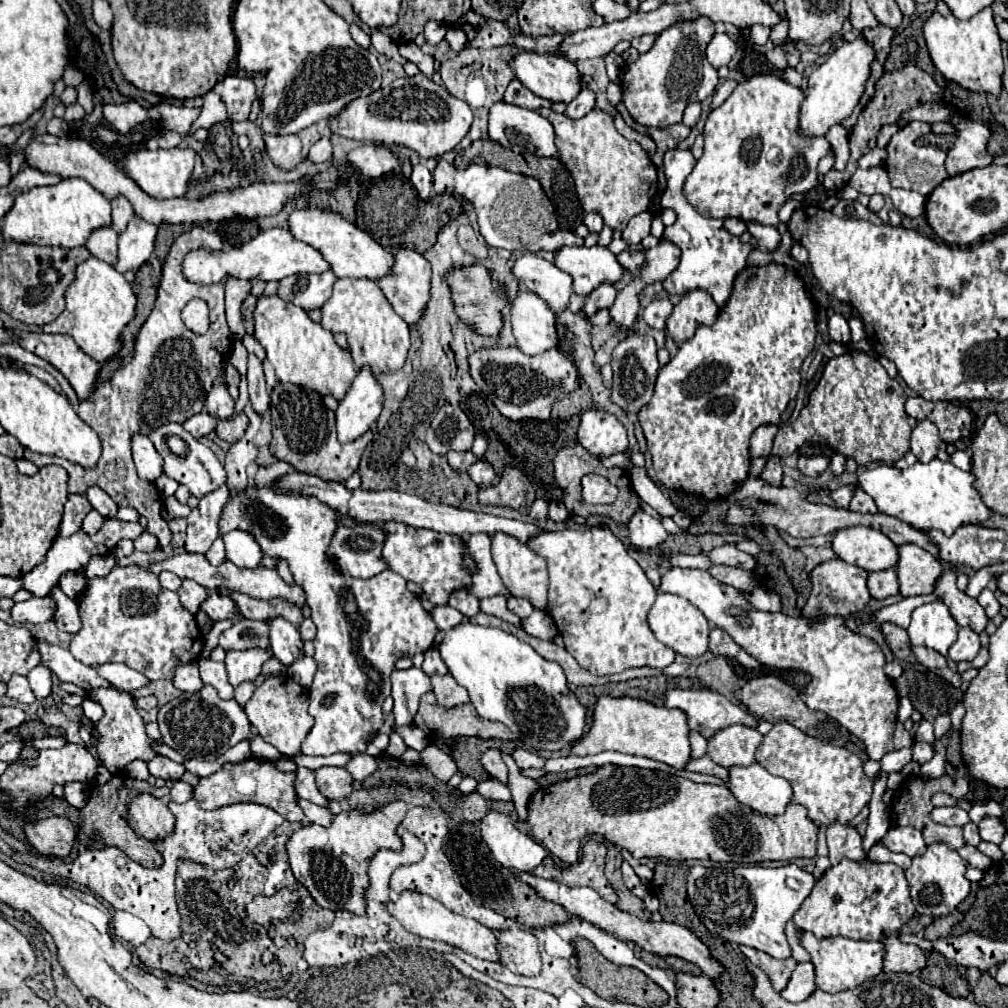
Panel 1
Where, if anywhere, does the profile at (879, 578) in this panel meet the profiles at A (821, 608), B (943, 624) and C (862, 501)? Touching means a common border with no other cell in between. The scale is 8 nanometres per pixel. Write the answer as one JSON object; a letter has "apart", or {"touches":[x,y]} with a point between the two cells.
{"A":{"touches":[867,586]},"B":"apart","C":"apart"}

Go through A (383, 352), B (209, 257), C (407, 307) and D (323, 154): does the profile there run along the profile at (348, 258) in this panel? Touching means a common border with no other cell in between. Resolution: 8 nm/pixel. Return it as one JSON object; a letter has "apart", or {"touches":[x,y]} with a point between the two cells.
{"A":{"touches":[358,278]},"B":{"touches":[312,246]},"C":{"touches":[392,267]},"D":"apart"}

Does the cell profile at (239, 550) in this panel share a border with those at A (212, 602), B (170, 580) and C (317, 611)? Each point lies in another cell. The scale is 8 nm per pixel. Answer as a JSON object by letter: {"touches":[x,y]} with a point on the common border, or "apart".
{"A":"apart","B":"apart","C":{"touches":[250,534]}}

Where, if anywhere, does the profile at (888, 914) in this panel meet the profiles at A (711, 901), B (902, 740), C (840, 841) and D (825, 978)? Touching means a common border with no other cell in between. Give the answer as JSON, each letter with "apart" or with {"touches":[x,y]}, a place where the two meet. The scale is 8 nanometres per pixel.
{"A":{"touches":[804,900]},"B":"apart","C":{"touches":[850,860]},"D":{"touches":[838,935]}}

